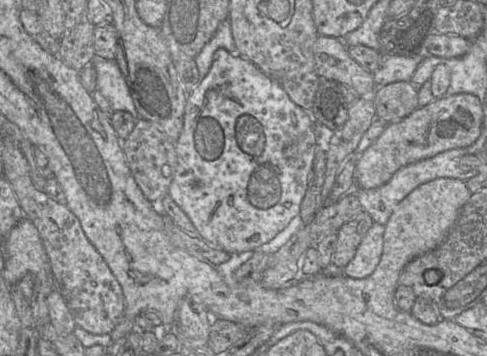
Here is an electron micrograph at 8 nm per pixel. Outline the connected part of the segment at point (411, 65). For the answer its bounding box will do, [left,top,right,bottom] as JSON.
[372,49,431,86]

